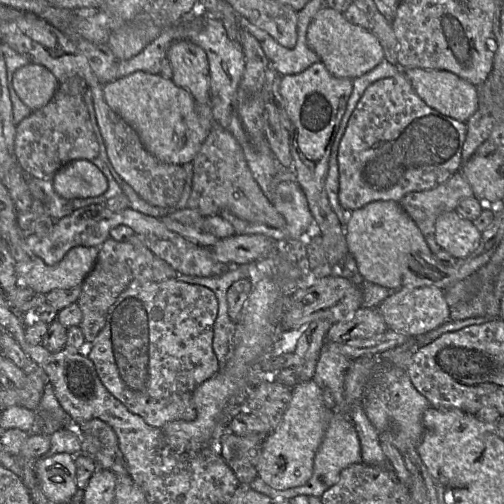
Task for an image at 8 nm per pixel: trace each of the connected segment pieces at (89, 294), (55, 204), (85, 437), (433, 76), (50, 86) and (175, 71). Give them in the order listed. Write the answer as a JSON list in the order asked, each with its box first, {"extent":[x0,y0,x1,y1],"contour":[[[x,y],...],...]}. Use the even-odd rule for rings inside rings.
[{"extent":[77,235,176,346],"contour":[[[136,235],[123,241],[115,241],[111,238],[106,240],[98,247],[96,262],[82,282],[81,293],[77,300],[82,311],[79,327],[86,344],[89,346],[95,340],[105,324],[109,307],[133,280],[159,282],[176,278],[176,273],[167,262],[152,253]]]},{"extent":[17,157,121,233],"contour":[[[97,157],[90,160],[105,176],[108,188],[106,192],[100,196],[91,197],[91,198],[80,198],[80,199],[64,199],[61,198],[53,189],[51,180],[41,180],[37,179],[37,184],[43,189],[46,194],[45,203],[40,203],[38,201],[32,201],[31,209],[24,214],[18,214],[17,220],[19,227],[24,233],[28,232],[28,224],[31,219],[35,218],[38,215],[46,213],[53,220],[59,220],[74,210],[85,207],[88,205],[98,205],[103,204],[111,197],[114,197],[121,193],[121,189],[114,181],[110,172],[108,171],[106,165],[102,160]]]},{"extent":[75,418,129,475],"contour":[[[95,418],[75,427],[81,437],[83,453],[94,459],[99,468],[112,471],[115,475],[129,475],[127,464],[118,445],[118,437],[106,422]]]},{"extent":[401,69,478,123],"contour":[[[401,69],[416,94],[441,114],[466,123],[478,109],[477,86],[445,70]]]},{"extent":[9,63,59,111],"contour":[[[28,63],[14,72],[9,84],[21,102],[36,111],[53,98],[59,82],[45,67]]]},{"extent":[166,40,211,105],"contour":[[[189,40],[174,41],[166,58],[172,68],[172,81],[190,92],[196,104],[211,105],[209,64],[205,51]]]}]

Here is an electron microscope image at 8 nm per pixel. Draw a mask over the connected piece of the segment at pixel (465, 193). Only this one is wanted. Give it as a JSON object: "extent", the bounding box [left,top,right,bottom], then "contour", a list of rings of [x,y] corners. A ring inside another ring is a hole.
{"extent":[398,171,473,236],"contour":[[[457,171],[435,188],[407,193],[398,203],[415,222],[422,235],[427,236],[433,235],[435,221],[440,214],[455,211],[462,199],[473,195],[470,184]]]}

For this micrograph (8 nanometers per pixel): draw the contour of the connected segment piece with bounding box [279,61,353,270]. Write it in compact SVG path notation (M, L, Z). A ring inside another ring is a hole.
M320 61L299 74L282 76L279 85L279 92L290 125L289 150L296 170L297 183L301 187L312 217L320 229L327 259L336 270L347 255L348 247L344 235L344 225L329 204L324 181L328 170L331 146L352 88L351 79L333 76Z

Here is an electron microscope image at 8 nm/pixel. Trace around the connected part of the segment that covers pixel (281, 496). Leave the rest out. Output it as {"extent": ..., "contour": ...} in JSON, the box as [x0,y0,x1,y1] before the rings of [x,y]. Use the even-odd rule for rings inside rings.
{"extent":[247,411,363,500],"contour":[[[333,411],[323,440],[314,457],[312,475],[304,485],[285,490],[276,490],[267,485],[258,476],[247,485],[251,489],[267,495],[272,500],[287,500],[297,495],[316,496],[320,498],[327,489],[338,482],[342,470],[352,464],[361,462],[363,462],[361,447],[355,427],[346,413]]]}

